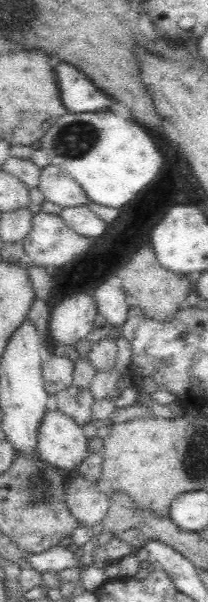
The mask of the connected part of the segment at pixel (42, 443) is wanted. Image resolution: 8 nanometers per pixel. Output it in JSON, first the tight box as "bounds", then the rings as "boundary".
{"bounds":[36,410,88,473],"boundary":[[[46,410],[36,434],[36,453],[52,466],[72,473],[87,457],[88,441],[74,419],[59,410]]]}

